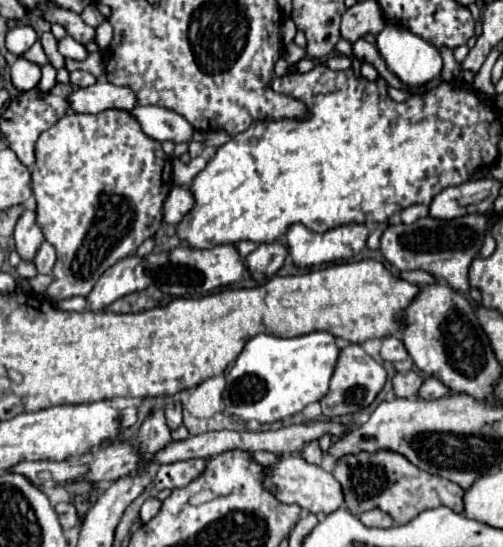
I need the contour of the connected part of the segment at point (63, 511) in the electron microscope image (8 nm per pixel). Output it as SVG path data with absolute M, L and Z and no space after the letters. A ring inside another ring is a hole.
M58 503L56 505L56 513L60 517L60 525L62 529L72 529L78 523L78 515L76 515L76 507L72 503Z

